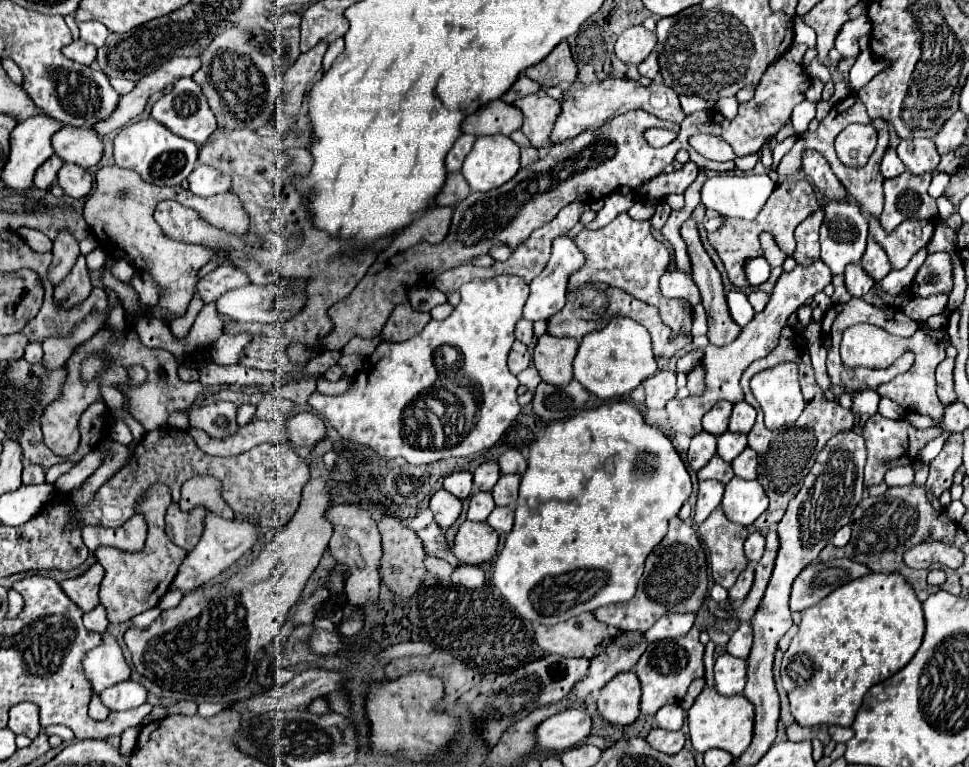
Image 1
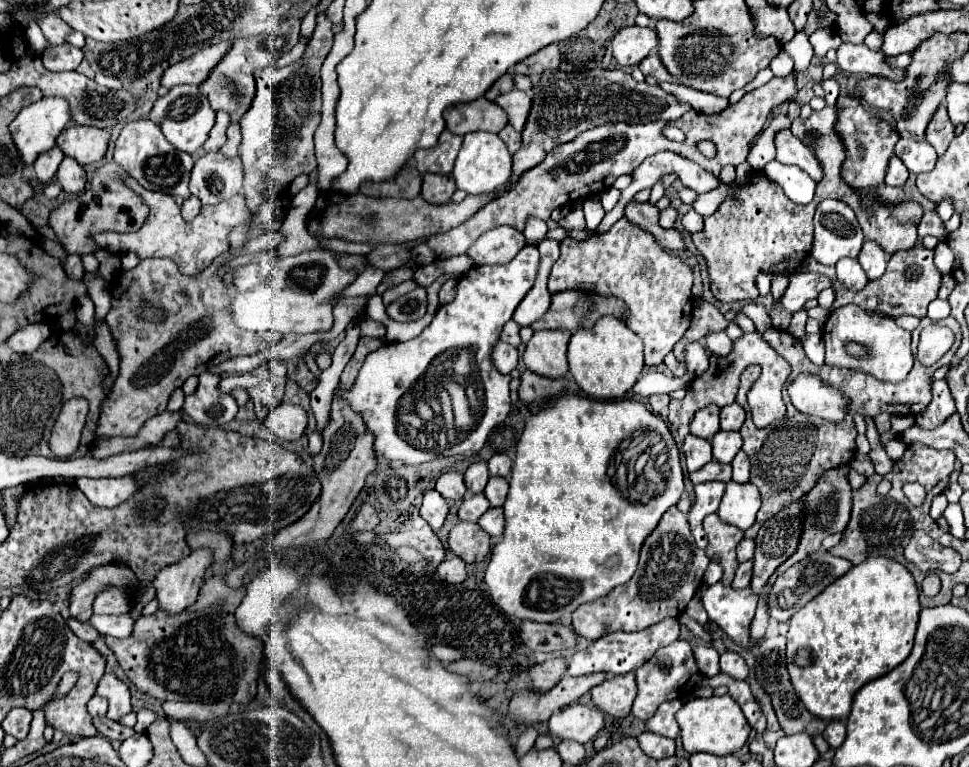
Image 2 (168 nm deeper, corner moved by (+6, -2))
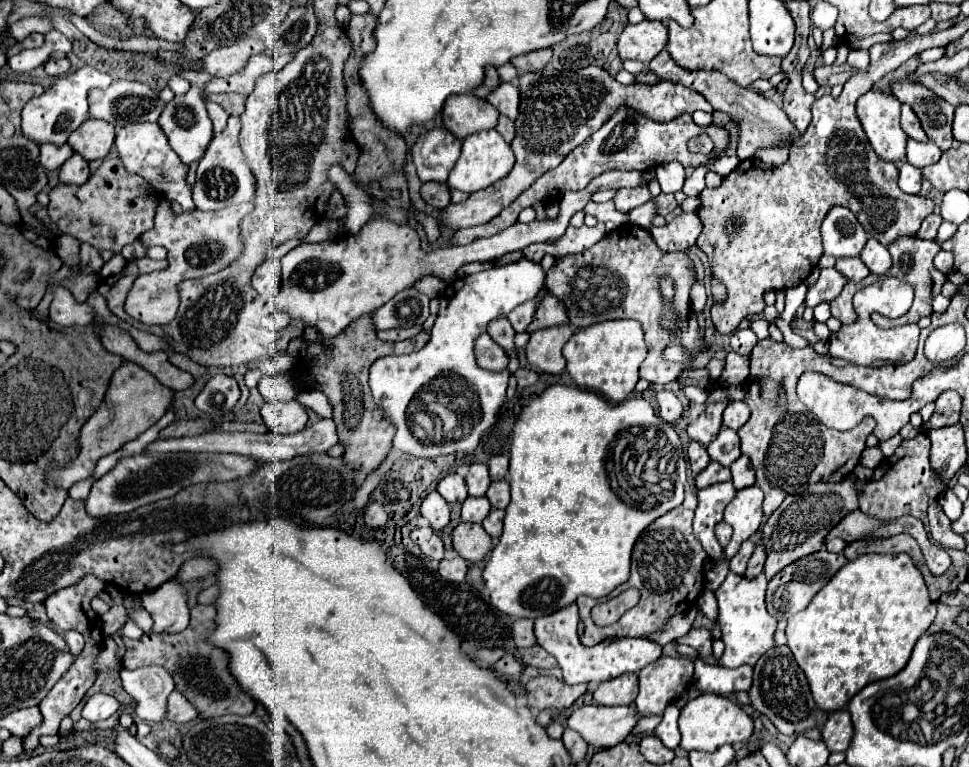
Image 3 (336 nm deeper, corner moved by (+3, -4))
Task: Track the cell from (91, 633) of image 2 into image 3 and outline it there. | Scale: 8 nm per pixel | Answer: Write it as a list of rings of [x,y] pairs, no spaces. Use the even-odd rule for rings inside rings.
[[[68,630],[64,632],[64,640],[68,644],[68,650],[72,650],[74,656],[78,656],[84,648],[84,637],[82,634],[78,634],[76,630]]]

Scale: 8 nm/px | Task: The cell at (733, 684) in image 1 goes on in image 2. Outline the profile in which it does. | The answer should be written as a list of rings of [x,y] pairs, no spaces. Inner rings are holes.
[[[697,646],[693,652],[695,652],[697,666],[705,676],[711,678],[711,676],[717,676],[721,672],[719,666],[717,666],[719,654],[717,654],[717,650],[713,646]]]

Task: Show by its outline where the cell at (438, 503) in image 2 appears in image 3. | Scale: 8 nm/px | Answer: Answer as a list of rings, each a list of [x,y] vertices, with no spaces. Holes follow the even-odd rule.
[[[430,492],[424,498],[424,502],[420,506],[420,512],[436,532],[442,530],[450,522],[450,506],[438,492]]]

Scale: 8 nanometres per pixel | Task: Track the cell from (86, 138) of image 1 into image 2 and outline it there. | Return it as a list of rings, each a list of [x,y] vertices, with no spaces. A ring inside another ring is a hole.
[[[69,124],[57,136],[57,148],[61,148],[65,156],[73,158],[81,166],[99,162],[107,152],[107,142],[109,142],[109,130],[77,126],[77,124]]]

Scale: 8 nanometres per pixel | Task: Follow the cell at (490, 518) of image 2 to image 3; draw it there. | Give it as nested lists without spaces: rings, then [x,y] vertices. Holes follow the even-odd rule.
[[[490,510],[490,514],[484,518],[482,526],[492,538],[498,538],[502,534],[502,520],[504,520],[504,510]]]

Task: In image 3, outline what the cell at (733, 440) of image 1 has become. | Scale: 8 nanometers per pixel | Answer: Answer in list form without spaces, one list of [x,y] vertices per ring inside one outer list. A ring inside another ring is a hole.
[[[722,428],[718,436],[708,444],[708,454],[712,460],[720,462],[722,466],[730,466],[742,452],[740,452],[740,440],[738,434],[730,428]]]

